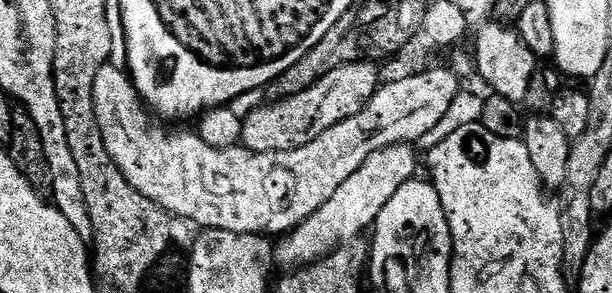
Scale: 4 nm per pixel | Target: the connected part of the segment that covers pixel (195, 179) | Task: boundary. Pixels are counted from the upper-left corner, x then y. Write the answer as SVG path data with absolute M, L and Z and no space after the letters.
M106 62L100 69L100 73L96 73L96 81L94 82L94 112L96 113L96 121L100 133L104 137L104 145L108 149L108 153L112 157L112 161L120 169L120 173L124 173L124 177L128 181L128 185L132 185L132 189L136 189L140 193L144 193L144 197L148 197L156 205L160 205L163 211L171 216L179 215L182 219L191 219L198 226L198 229L213 229L216 231L229 231L232 235L261 235L263 237L281 237L288 231L293 231L295 227L300 226L308 217L312 217L312 213L316 213L320 209L320 205L324 205L324 201L328 201L328 197L332 197L332 193L336 193L336 189L340 185L344 185L344 181L348 181L348 177L352 177L352 173L356 173L356 169L360 169L360 165L364 165L364 161L368 161L368 157L372 153L376 153L385 147L391 147L397 143L413 144L418 141L430 129L438 125L452 107L452 101L457 97L460 90L458 79L450 71L438 67L435 71L422 71L419 75L410 75L407 79L398 79L395 83L383 82L378 90L374 92L374 96L367 101L364 109L360 109L360 113L356 113L356 117L348 117L348 121L340 121L340 125L332 125L332 129L328 129L324 133L320 133L320 137L316 137L312 141L308 141L308 145L304 145L300 149L292 149L291 151L273 151L272 153L256 153L248 151L245 147L237 145L230 148L213 148L206 145L198 133L189 135L186 131L178 131L175 135L169 135L162 127L154 127L150 131L151 112L148 110L142 98L138 96L138 90L134 87L134 80L121 66L113 67L113 62Z

